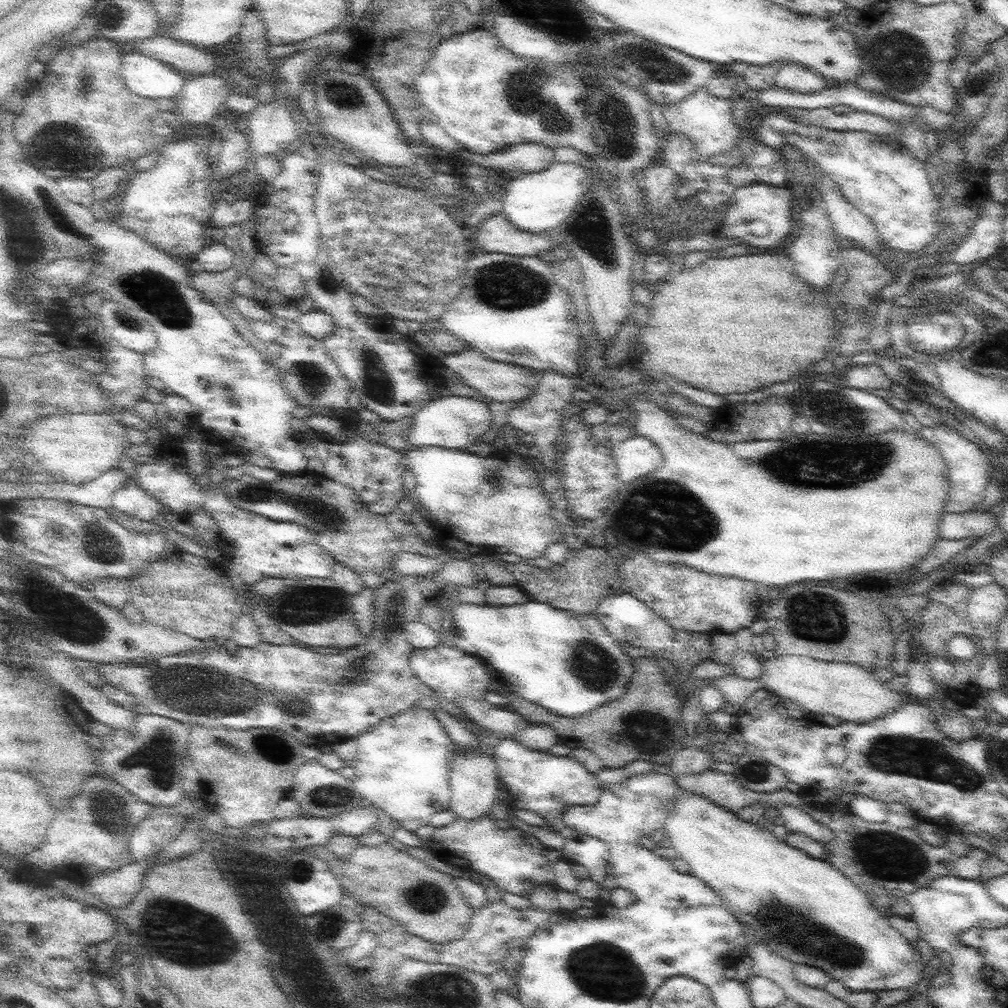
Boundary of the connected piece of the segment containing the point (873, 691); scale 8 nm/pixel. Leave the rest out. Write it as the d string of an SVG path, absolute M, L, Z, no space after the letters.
M767 655L763 656L763 675L759 681L770 692L777 694L780 698L794 701L798 706L809 710L812 714L831 714L840 720L850 722L872 722L875 718L884 718L887 714L892 714L900 709L902 705L914 701L908 691L901 693L891 689L884 680L878 679L874 673L864 670L860 665L849 662L826 662L804 655Z

